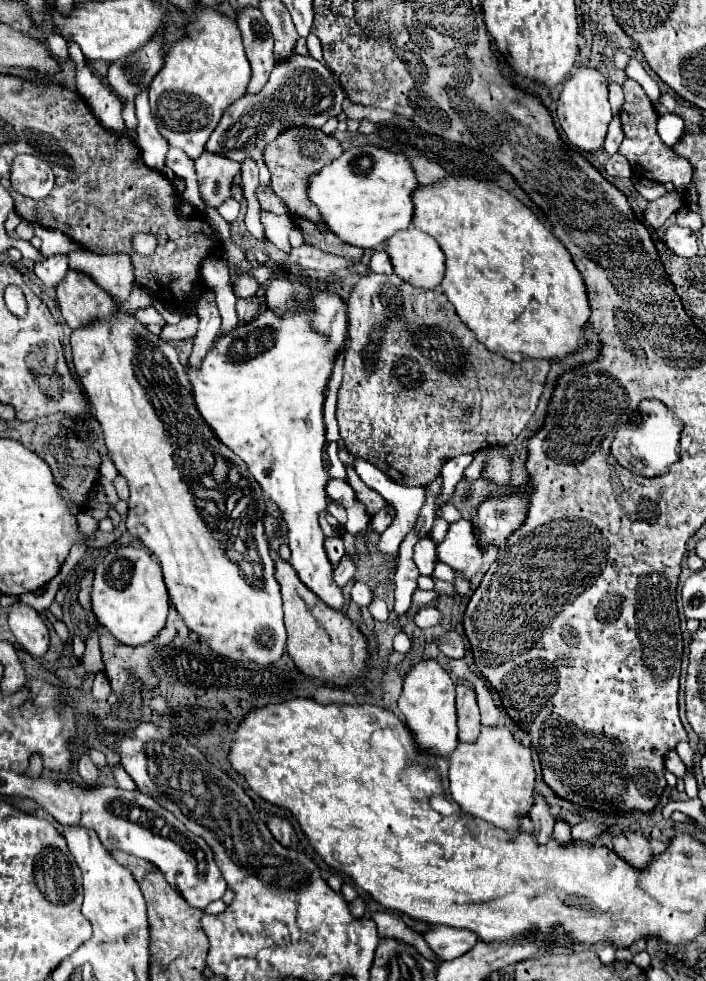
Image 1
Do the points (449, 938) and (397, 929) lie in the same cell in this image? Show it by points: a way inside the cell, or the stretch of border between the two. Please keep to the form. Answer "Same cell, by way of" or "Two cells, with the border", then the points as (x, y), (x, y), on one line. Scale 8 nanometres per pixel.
Two cells, with the border (421, 934), (421, 936), (426, 940), (426, 943), (430, 946), (430, 949), (432, 949), (432, 951), (441, 959), (441, 961)

